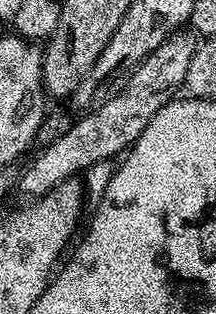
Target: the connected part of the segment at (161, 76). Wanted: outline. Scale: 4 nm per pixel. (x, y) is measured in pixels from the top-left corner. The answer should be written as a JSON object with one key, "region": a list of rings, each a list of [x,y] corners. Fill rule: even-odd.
{"region":[[[177,31],[154,47],[150,56],[128,74],[122,85],[124,93],[113,92],[107,101],[101,101],[91,111],[80,115],[80,118],[77,116],[66,135],[54,139],[54,143],[39,150],[40,154],[29,163],[28,169],[26,165],[18,178],[19,192],[24,192],[28,199],[45,197],[54,187],[83,174],[94,163],[112,161],[131,149],[138,135],[142,135],[146,123],[150,123],[150,119],[162,111],[167,101],[173,100],[175,93],[172,92],[183,86],[197,44],[195,32]]]}

